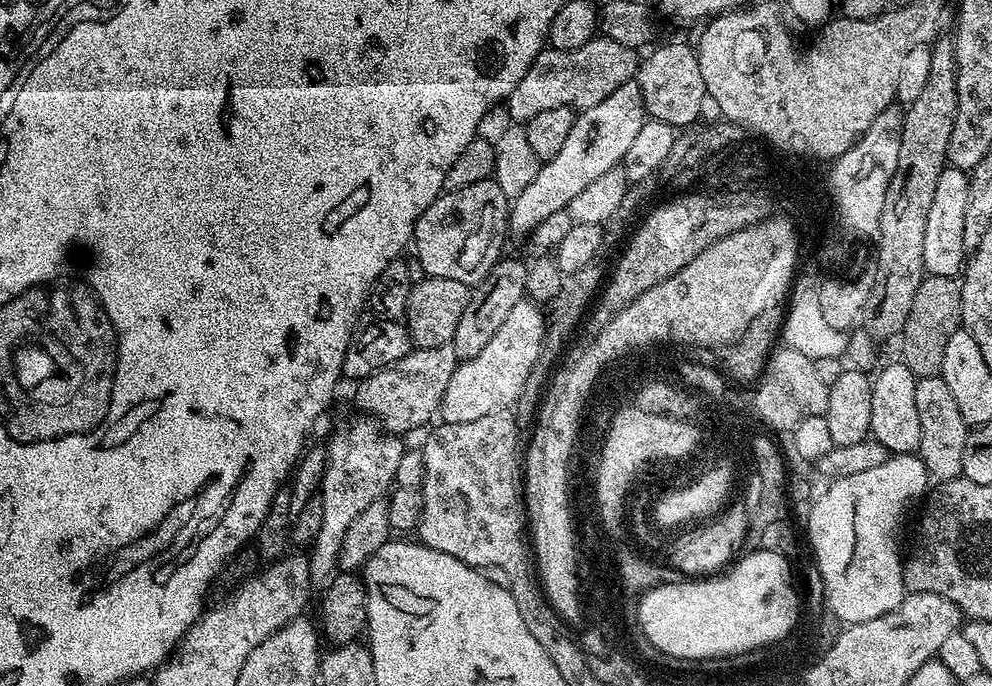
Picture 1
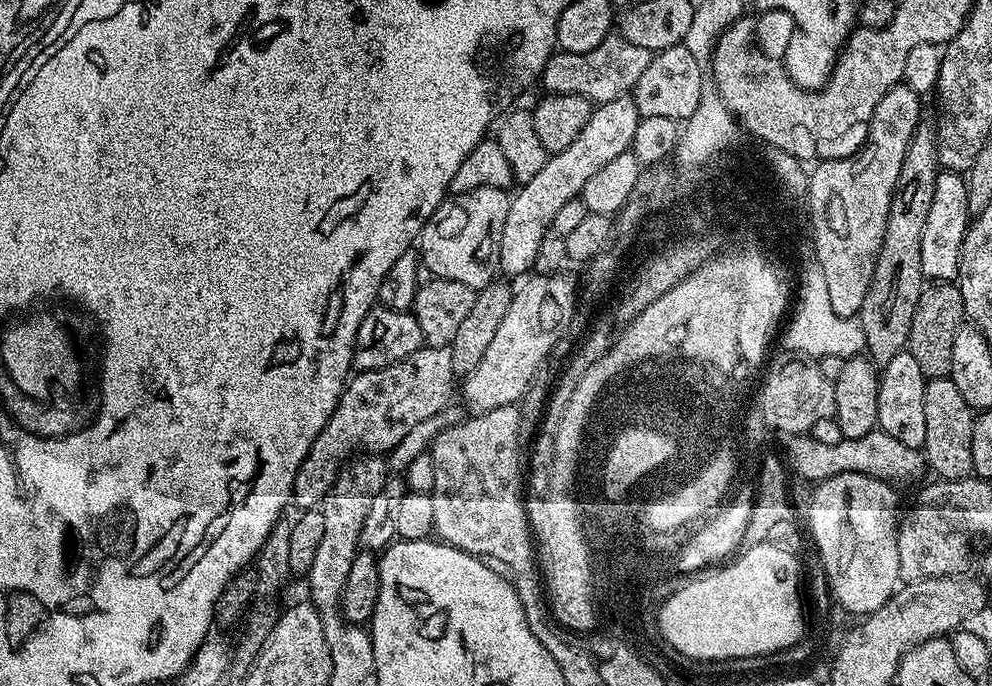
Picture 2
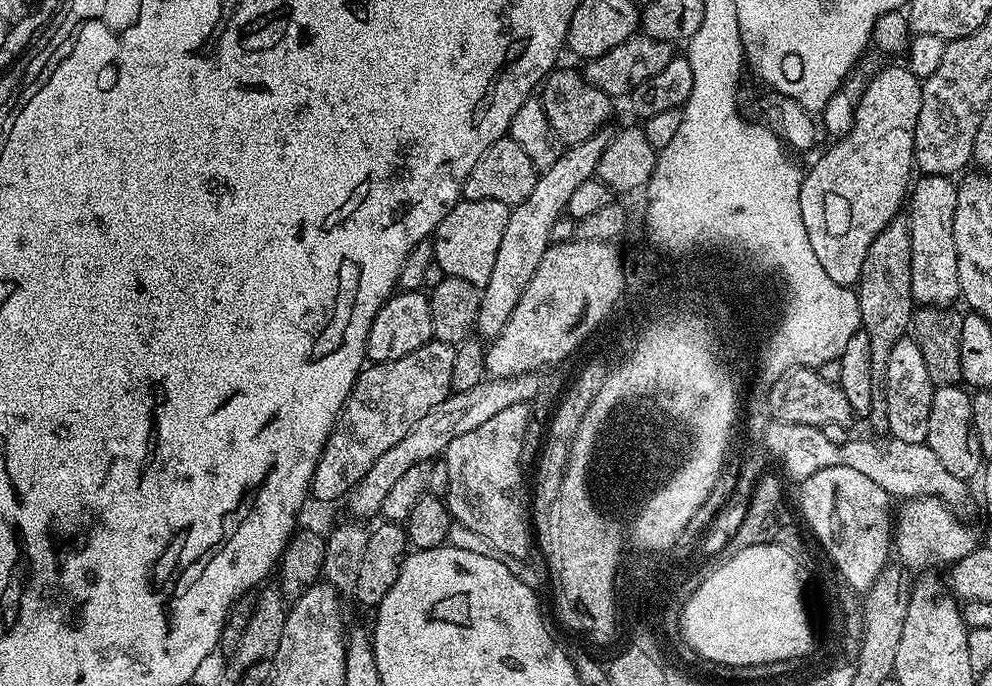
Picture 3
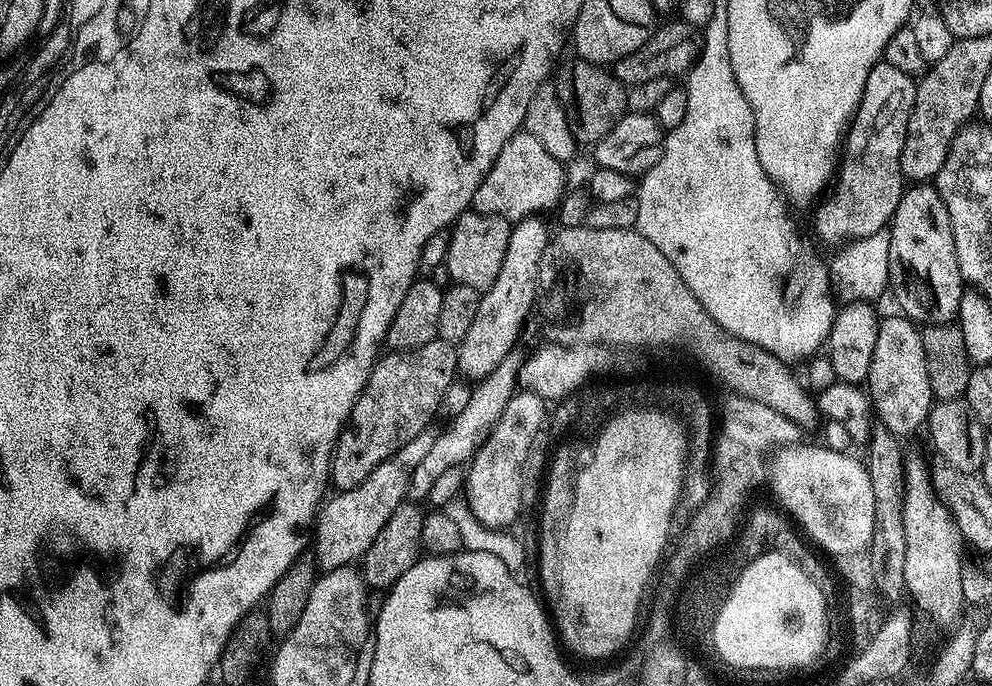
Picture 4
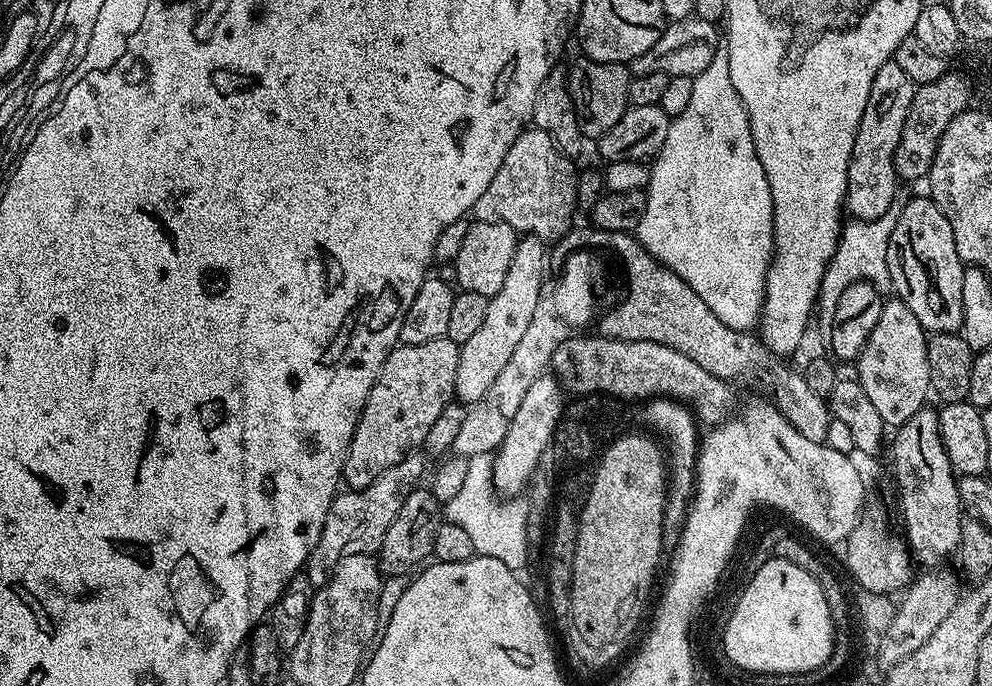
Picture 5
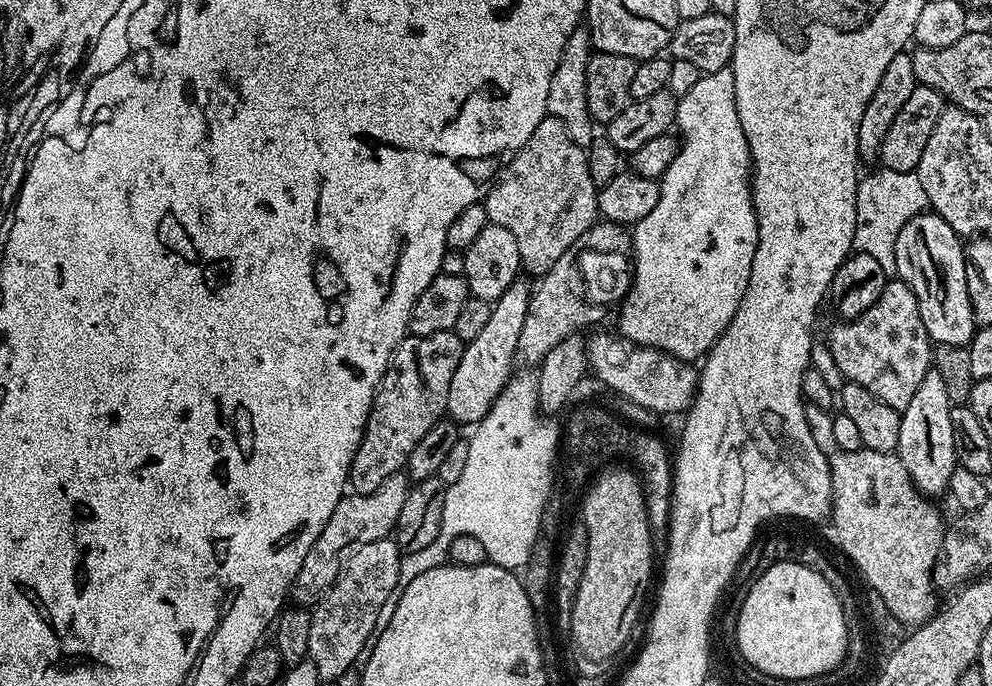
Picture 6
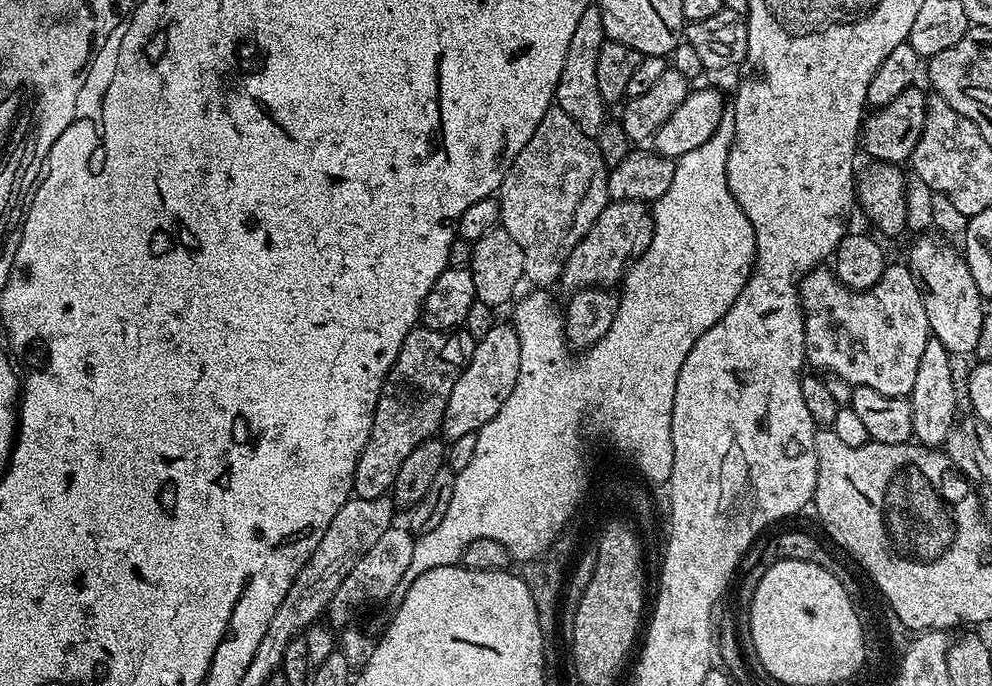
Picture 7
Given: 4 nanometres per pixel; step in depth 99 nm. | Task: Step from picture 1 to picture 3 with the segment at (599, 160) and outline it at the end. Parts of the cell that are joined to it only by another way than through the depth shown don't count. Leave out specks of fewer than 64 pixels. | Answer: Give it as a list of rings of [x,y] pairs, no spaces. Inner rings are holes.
[[[604,130],[595,132],[590,138],[586,138],[586,142],[571,145],[567,150],[561,151],[554,166],[543,169],[537,175],[534,190],[530,190],[530,198],[512,208],[510,222],[506,222],[506,231],[502,233],[502,242],[498,246],[498,258],[494,261],[490,282],[486,282],[480,293],[475,331],[481,332],[481,337],[497,336],[502,326],[506,326],[510,314],[514,314],[514,306],[518,306],[522,290],[530,286],[530,278],[534,278],[534,270],[538,270],[542,254],[546,254],[548,245],[552,243],[550,230],[557,218],[565,215],[570,194],[574,194],[574,190],[582,186],[582,182],[595,177],[598,158],[602,158],[602,150],[606,150],[610,139],[609,133],[606,133]]]

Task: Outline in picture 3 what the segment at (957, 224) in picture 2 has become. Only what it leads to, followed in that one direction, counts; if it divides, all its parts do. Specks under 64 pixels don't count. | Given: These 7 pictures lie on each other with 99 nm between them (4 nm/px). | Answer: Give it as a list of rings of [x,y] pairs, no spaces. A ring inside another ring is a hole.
[[[921,175],[919,179],[911,185],[910,203],[906,208],[906,219],[910,230],[912,298],[920,306],[930,308],[952,306],[957,303],[955,300],[958,300],[960,296],[958,254],[954,250],[954,210],[956,209],[957,185],[946,176]]]

